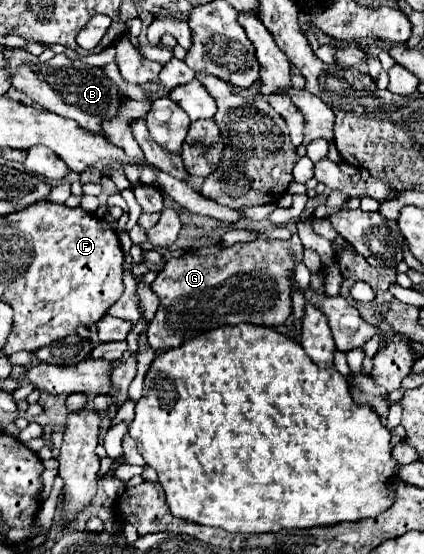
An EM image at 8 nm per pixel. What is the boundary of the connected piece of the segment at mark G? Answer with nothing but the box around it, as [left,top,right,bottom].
[147,234,303,352]

